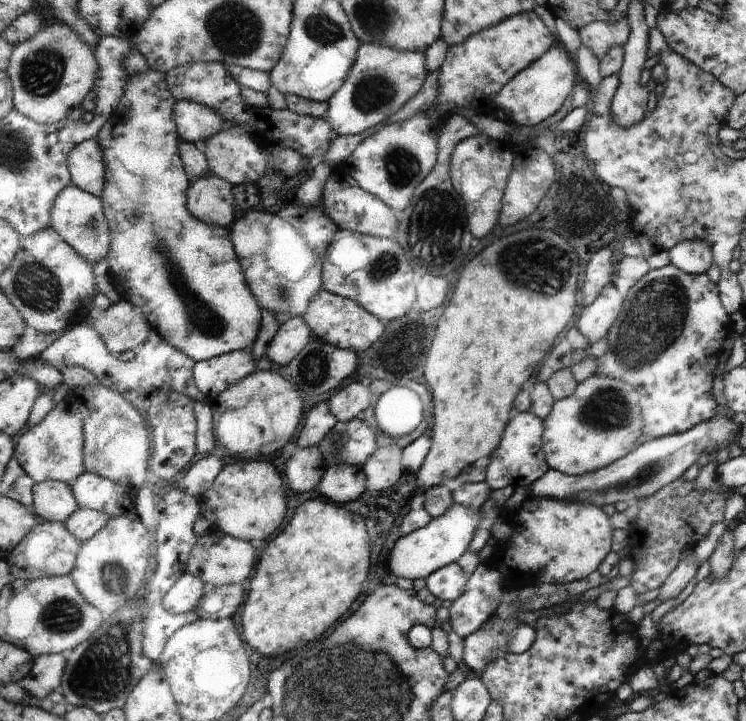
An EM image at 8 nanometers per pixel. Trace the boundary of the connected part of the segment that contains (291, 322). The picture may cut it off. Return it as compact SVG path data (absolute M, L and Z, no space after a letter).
M293 316L281 324L281 330L267 348L267 356L277 366L289 366L307 348L307 344L311 344L313 338L315 336L305 318Z

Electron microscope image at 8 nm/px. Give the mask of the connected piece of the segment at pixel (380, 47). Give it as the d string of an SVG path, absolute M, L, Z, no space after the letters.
M363 42L359 48L359 60L351 70L351 78L329 100L329 108L323 118L331 124L337 136L359 136L363 132L371 132L395 114L403 112L407 104L423 92L429 76L431 70L427 66L427 52L397 50L385 44Z

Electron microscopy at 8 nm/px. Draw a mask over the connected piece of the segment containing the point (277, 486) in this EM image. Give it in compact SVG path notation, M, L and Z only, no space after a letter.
M247 460L225 466L215 484L205 492L201 508L207 520L211 520L215 526L223 528L223 532L231 534L237 540L267 540L279 530L287 516L283 476L271 462L265 460Z

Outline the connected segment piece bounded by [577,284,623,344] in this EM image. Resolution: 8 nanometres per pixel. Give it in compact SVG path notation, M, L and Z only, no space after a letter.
M607 284L607 288L599 292L599 300L595 300L595 304L579 310L577 330L589 340L589 344L607 336L607 332L611 330L611 324L619 320L619 312L623 310L617 306L619 306L619 294L611 284Z

